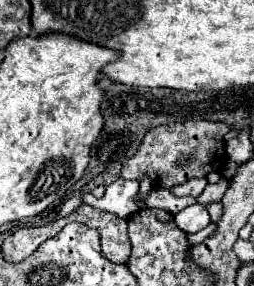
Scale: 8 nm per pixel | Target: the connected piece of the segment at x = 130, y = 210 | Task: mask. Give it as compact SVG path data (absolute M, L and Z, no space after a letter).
M120 177L107 187L102 200L94 198L88 192L78 192L78 196L94 208L110 212L119 218L128 218L130 214L134 214L138 210L138 206L134 204L134 196L138 194L138 186L140 186L140 182L124 180Z

